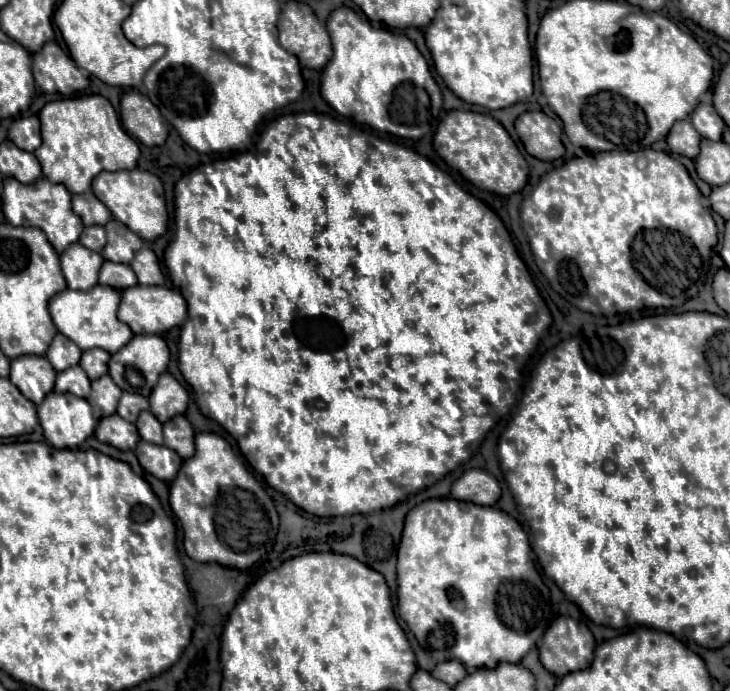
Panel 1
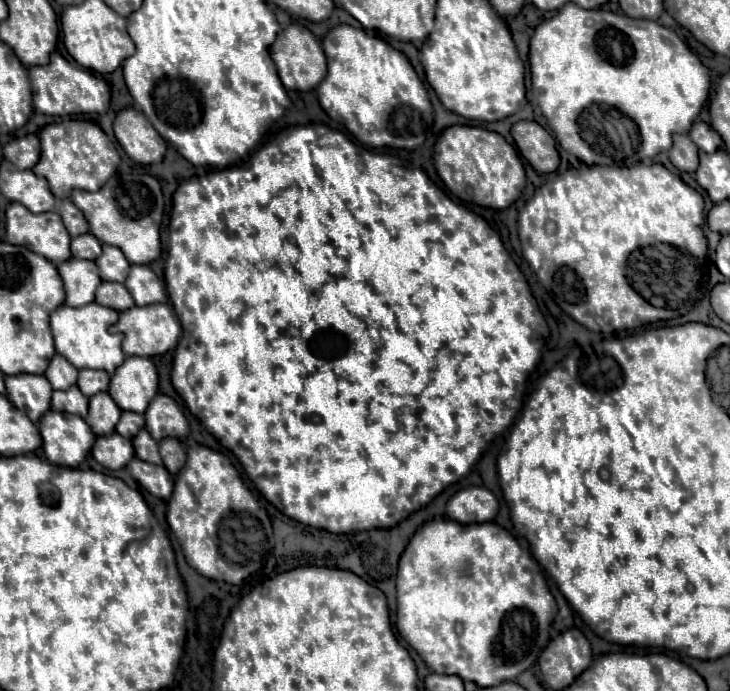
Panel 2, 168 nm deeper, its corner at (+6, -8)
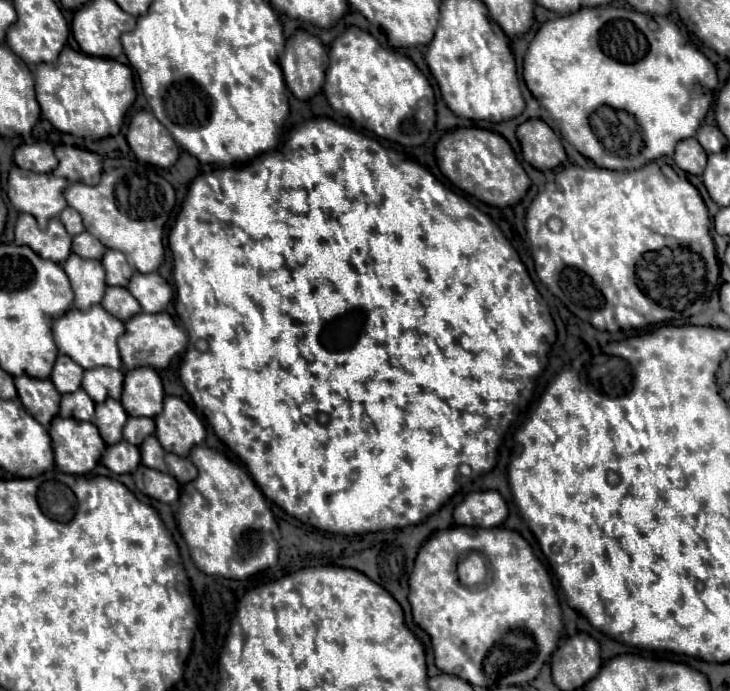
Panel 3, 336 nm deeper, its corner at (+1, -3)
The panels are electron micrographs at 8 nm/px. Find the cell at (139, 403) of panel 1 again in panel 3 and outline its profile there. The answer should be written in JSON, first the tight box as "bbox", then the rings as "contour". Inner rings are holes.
{"bbox":[123,417,155,445],"contour":[[[131,417],[127,421],[127,427],[123,429],[123,439],[129,443],[141,445],[145,437],[155,433],[155,421],[153,419],[143,419],[143,417]]]}

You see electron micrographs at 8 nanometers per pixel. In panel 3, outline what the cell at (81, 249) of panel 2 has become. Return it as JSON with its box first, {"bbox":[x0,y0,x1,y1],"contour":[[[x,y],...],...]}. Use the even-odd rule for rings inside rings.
{"bbox":[73,231,105,259],"contour":[[[83,231],[73,237],[73,253],[77,253],[83,259],[101,259],[105,253],[105,247],[91,233]]]}

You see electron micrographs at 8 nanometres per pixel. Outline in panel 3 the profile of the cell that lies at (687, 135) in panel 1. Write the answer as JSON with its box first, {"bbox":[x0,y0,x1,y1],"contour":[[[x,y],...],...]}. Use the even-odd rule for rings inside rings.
{"bbox":[673,139,707,175],"contour":[[[685,139],[683,143],[679,143],[679,147],[675,147],[673,161],[681,171],[701,175],[707,165],[707,153],[703,151],[697,139]]]}

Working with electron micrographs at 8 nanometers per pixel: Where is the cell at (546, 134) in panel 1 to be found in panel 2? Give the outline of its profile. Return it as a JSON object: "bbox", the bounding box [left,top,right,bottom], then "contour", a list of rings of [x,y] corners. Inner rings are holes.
{"bbox":[512,120,558,174],"contour":[[[522,120],[512,126],[512,138],[520,154],[532,164],[538,174],[548,174],[558,168],[556,140],[534,120]]]}

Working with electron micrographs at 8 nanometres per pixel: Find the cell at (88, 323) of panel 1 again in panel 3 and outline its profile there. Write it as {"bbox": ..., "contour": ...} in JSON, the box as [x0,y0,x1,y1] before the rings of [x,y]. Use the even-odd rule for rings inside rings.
{"bbox":[53,305,125,369],"contour":[[[95,305],[87,311],[71,309],[63,317],[59,317],[53,323],[53,337],[55,337],[59,353],[71,357],[83,369],[95,369],[95,367],[103,367],[103,365],[121,369],[117,339],[119,339],[119,335],[123,335],[123,327],[125,325],[119,319],[115,319],[111,313],[107,313],[101,305]]]}

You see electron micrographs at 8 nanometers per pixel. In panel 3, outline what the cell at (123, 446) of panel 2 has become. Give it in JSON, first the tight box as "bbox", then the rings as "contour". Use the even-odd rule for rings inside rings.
{"bbox":[101,441,141,475],"contour":[[[119,441],[111,447],[107,447],[107,451],[103,453],[103,459],[101,463],[117,473],[117,475],[123,475],[123,473],[133,473],[139,465],[141,465],[141,457],[139,457],[139,449],[127,441]]]}

